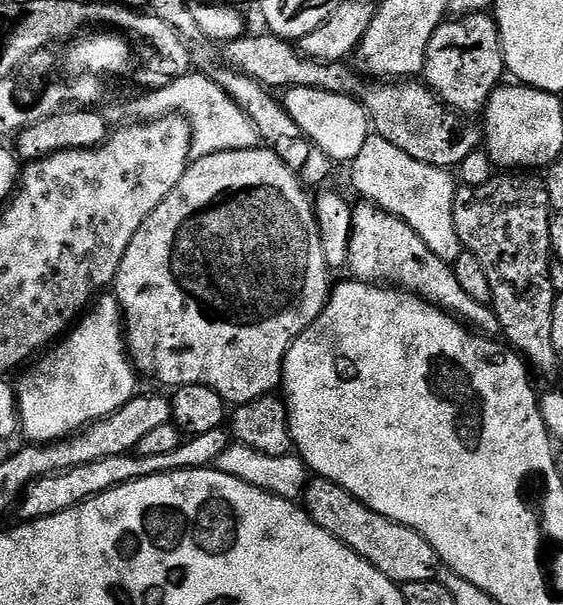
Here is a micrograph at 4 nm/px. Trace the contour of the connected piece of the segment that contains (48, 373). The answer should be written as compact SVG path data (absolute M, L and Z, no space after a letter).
M110 292L103 293L89 307L88 312L81 315L80 321L69 331L68 337L59 341L49 352L43 353L26 372L27 374L16 382L16 405L21 433L26 433L31 443L45 444L51 441L50 430L57 426L81 428L87 425L88 420L107 418L108 415L116 413L136 394L136 371L126 353L124 319L117 297Z

